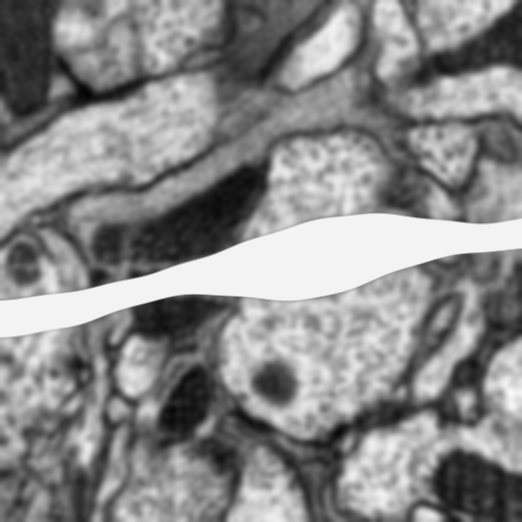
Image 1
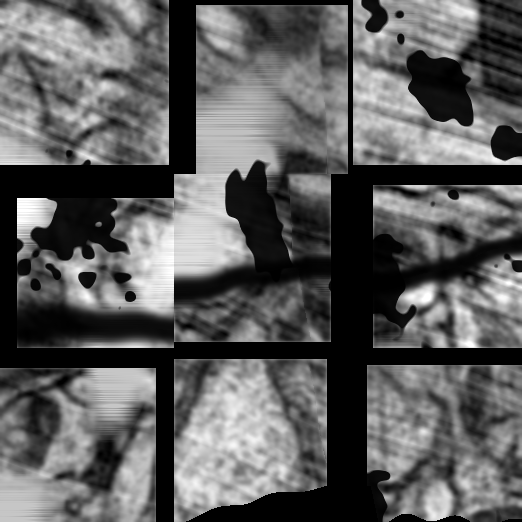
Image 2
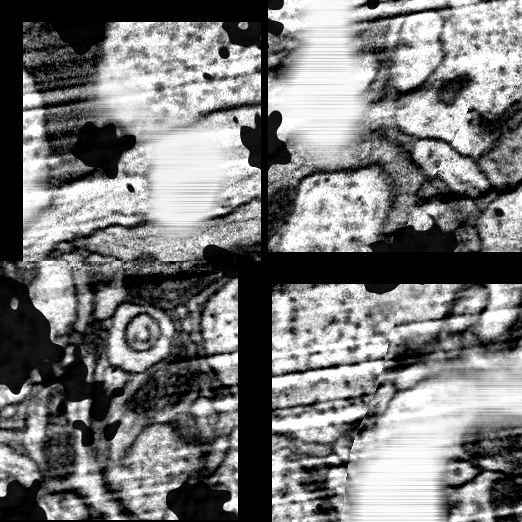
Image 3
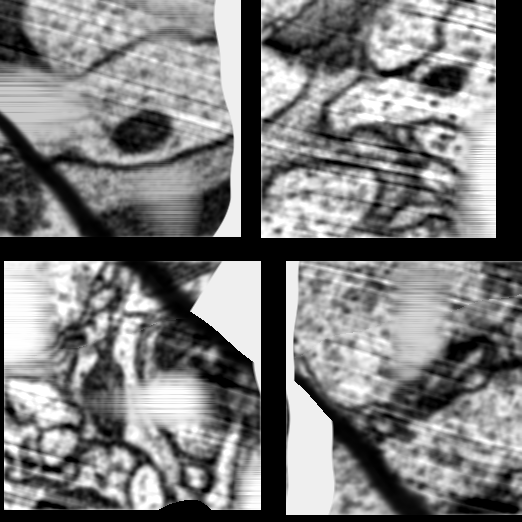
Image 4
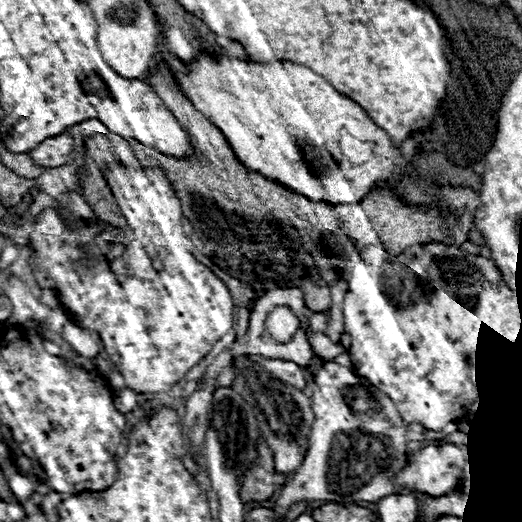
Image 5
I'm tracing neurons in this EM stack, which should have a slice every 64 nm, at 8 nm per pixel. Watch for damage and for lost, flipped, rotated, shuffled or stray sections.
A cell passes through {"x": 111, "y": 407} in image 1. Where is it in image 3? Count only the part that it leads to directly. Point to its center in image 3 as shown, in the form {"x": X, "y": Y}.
{"x": 115, "y": 380}

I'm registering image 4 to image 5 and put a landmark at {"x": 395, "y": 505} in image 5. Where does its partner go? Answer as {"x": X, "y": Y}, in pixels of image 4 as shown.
{"x": 58, "y": 446}

